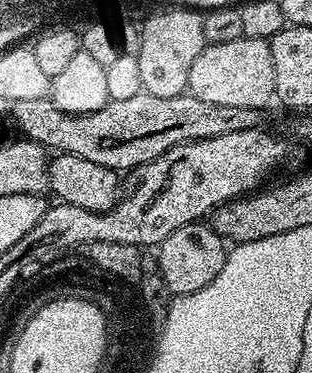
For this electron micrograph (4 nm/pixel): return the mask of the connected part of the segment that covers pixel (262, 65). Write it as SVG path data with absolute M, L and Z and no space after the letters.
M241 36L235 42L219 42L206 44L195 58L189 75L188 95L203 98L203 102L215 102L219 106L247 106L248 108L264 109L265 103L275 96L275 62L271 62L269 41L256 40L250 36Z

